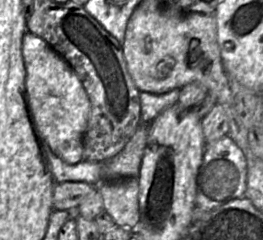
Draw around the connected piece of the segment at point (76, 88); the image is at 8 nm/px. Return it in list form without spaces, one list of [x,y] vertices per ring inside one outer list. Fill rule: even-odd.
[[[26,31],[22,41],[22,57],[25,66],[25,92],[34,129],[42,143],[68,164],[84,159],[84,134],[86,132],[90,102],[85,88],[70,65],[42,38]]]

